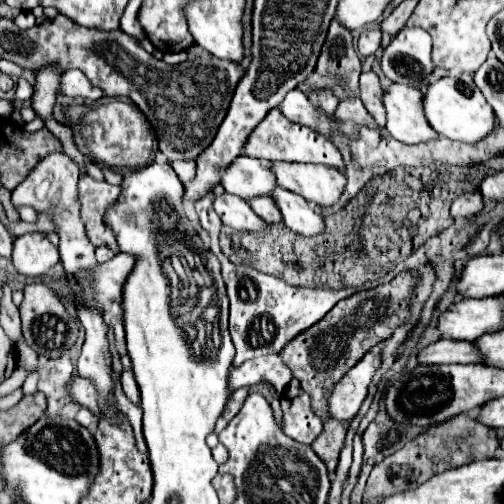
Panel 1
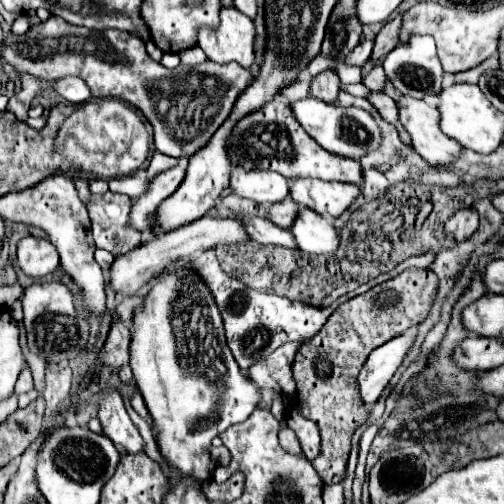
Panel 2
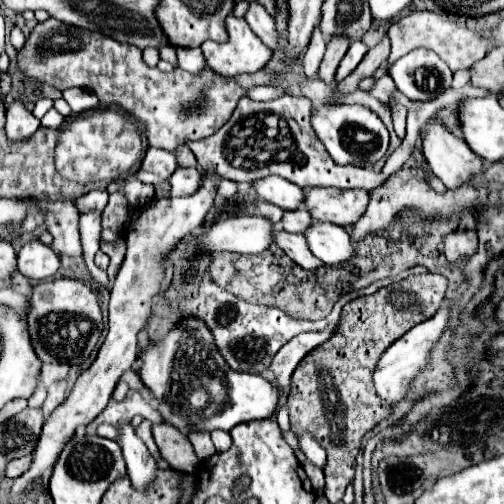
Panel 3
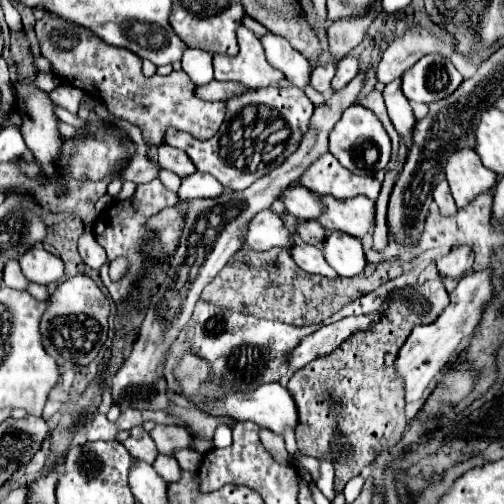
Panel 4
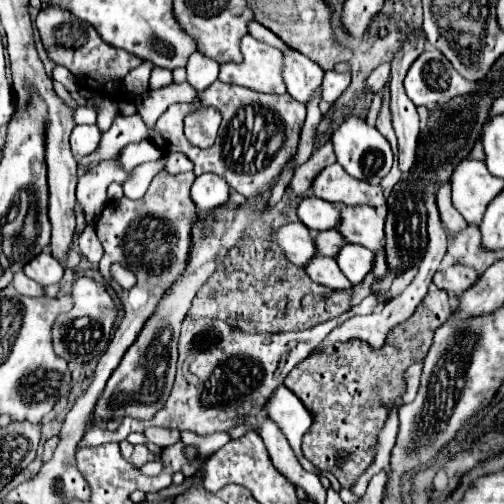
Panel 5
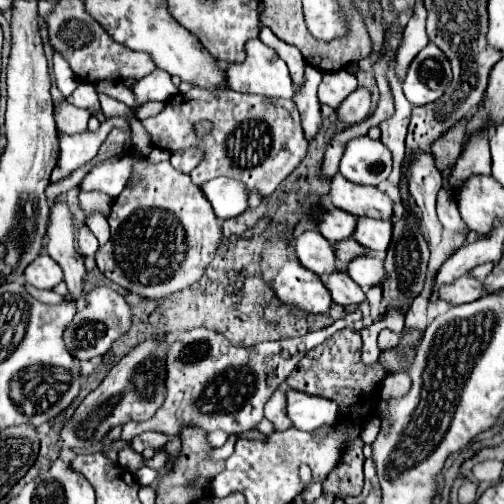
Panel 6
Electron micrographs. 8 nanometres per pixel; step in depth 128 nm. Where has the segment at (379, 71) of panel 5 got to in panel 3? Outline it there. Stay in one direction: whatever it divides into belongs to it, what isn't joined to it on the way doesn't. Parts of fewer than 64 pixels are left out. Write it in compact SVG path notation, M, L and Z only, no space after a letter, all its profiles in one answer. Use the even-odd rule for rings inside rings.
M414 10L410 16L400 18L398 22L394 22L390 26L390 30L388 30L388 38L390 38L392 48L390 48L390 54L388 54L386 62L384 62L386 74L388 74L390 66L400 56L412 52L414 48L434 50L452 68L452 72L460 70L460 68L472 68L478 60L482 60L486 56L486 48L490 44L482 34L472 32L466 26L458 26L456 22L452 22L446 12L436 14L436 12L420 12L420 10Z

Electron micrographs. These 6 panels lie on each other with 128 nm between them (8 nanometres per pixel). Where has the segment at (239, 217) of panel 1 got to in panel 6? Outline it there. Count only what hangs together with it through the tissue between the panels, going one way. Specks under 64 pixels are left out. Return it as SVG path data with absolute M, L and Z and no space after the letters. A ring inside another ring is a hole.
M336 272L336 276L326 276L324 284L332 292L332 300L340 306L350 306L350 304L360 306L366 302L366 294L346 272Z

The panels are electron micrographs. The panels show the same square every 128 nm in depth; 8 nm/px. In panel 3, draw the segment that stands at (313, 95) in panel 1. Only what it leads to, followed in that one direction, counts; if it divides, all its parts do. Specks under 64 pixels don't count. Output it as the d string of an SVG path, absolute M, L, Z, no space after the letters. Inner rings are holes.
M332 36L328 40L328 48L320 66L320 80L326 84L334 84L334 74L336 68L340 64L340 60L344 58L346 50L350 48L350 38L348 36Z

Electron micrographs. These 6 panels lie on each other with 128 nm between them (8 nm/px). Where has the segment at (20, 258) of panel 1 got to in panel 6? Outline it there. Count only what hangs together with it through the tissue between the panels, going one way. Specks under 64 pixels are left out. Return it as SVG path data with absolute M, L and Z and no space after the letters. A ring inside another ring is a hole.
M40 254L32 264L28 264L28 268L24 270L24 278L28 284L42 290L52 290L64 280L62 268L48 254Z

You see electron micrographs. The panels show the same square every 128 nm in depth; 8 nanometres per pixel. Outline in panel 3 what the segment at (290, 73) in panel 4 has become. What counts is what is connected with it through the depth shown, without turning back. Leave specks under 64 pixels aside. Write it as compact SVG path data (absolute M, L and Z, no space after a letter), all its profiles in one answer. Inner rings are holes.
M250 2L250 8L248 8L248 14L246 14L246 22L250 24L252 32L274 52L276 46L278 46L278 30L276 30L276 24L272 20L272 16L268 16L268 12L256 4L256 2Z

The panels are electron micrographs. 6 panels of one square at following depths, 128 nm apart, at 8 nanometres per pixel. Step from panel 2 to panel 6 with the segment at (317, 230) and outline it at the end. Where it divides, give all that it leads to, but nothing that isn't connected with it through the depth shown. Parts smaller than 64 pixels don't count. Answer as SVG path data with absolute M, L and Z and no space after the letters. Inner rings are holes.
M358 256L348 264L348 274L360 286L378 286L386 278L384 262L376 256Z

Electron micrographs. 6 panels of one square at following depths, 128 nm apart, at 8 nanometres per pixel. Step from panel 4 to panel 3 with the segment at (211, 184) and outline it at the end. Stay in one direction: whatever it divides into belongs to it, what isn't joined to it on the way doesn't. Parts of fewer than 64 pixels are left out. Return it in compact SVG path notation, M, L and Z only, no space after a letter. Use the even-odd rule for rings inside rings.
M178 168L170 178L172 190L170 196L190 196L202 186L202 170L200 168Z

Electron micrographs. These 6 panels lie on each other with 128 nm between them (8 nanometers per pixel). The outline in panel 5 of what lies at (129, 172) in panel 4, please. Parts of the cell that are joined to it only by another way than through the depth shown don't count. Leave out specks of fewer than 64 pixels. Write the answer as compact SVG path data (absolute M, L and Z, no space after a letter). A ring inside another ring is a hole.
M116 160L100 162L78 178L76 200L82 206L88 226L96 226L108 201L107 188L112 182L124 182L128 174L118 166Z

